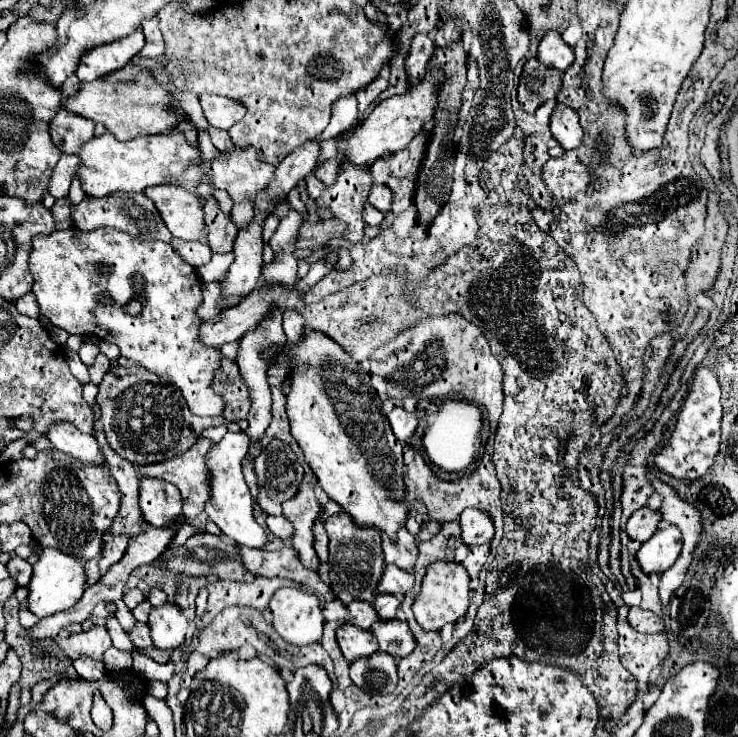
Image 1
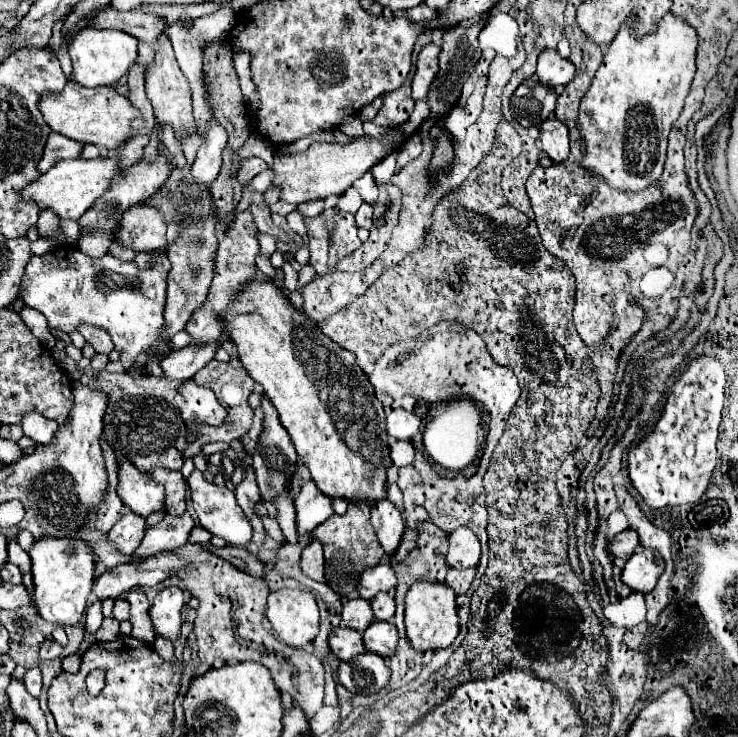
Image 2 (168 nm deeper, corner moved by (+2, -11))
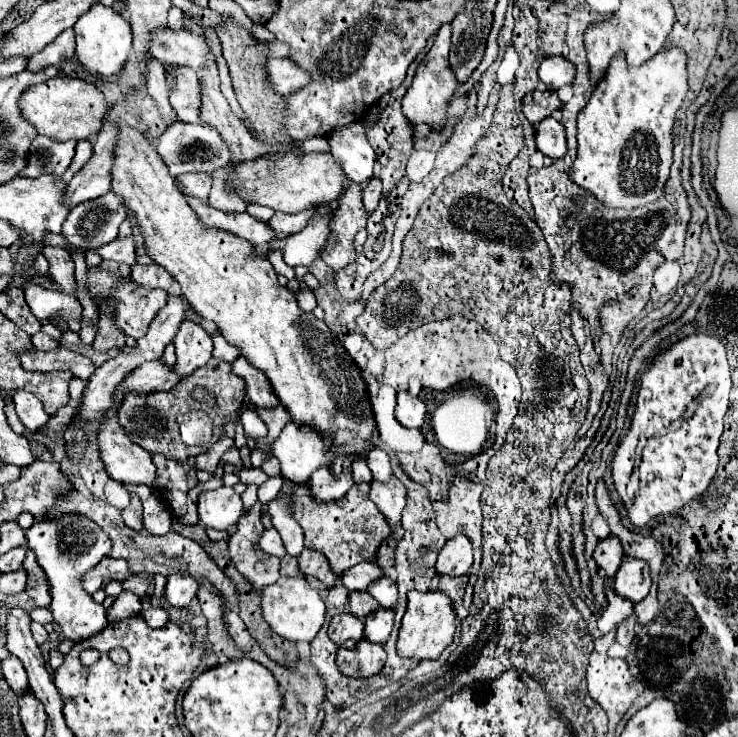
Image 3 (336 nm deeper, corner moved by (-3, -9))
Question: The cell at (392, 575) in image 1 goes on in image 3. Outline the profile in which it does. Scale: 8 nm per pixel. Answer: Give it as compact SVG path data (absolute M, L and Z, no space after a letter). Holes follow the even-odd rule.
M364 561L364 563L354 565L352 569L344 571L340 579L348 591L364 591L380 575L382 575L382 569L374 561Z

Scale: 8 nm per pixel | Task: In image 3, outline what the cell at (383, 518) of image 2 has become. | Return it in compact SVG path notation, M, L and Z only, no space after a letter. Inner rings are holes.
M394 475L386 483L372 479L370 481L370 499L388 517L388 523L392 527L396 523L400 523L400 515L406 505L406 487L402 485L400 479L396 479Z

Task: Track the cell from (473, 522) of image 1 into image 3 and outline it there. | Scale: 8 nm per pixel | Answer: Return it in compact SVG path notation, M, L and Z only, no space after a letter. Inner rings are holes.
M456 535L454 539L446 541L446 545L440 549L436 559L436 573L438 575L466 575L472 565L474 553L468 537Z

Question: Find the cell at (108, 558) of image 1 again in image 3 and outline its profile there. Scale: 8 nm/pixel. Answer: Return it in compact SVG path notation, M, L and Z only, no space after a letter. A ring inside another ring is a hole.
M136 493L130 495L130 505L122 511L122 519L130 529L142 529L142 501Z

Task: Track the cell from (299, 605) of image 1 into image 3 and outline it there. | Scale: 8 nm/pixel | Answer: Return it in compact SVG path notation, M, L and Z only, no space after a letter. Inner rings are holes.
M280 577L276 583L262 589L262 617L270 629L288 641L312 641L320 631L326 615L324 599L304 577Z

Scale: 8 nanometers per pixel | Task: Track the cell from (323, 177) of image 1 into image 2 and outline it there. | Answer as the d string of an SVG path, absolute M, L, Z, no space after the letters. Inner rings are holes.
M313 199L313 201L301 203L301 205L297 205L297 211L301 211L303 217L319 215L319 213L323 213L323 199Z

